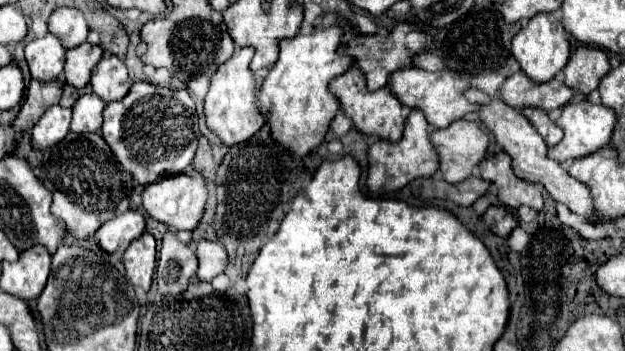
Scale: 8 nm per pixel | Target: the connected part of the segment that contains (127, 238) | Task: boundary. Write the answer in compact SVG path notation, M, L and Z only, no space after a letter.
M127 210L125 214L119 214L109 222L105 222L97 230L97 240L105 252L113 254L123 246L127 248L131 240L139 238L143 232L145 232L145 216L137 210Z

